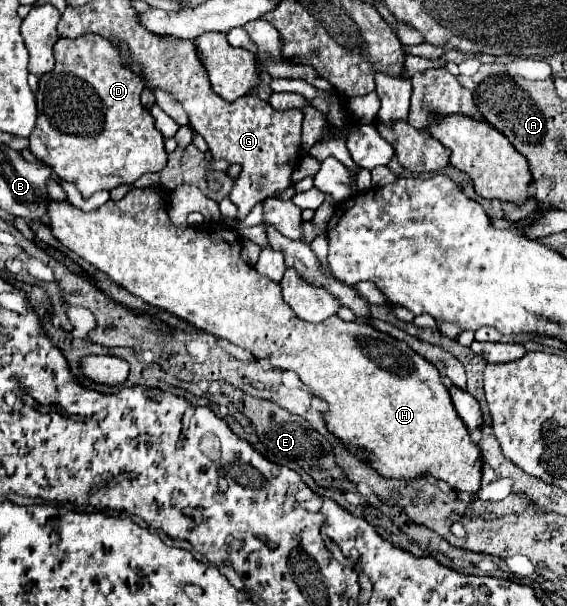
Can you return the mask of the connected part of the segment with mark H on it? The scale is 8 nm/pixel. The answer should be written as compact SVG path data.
M136 189L120 201L112 201L112 207L100 207L88 213L70 203L52 201L48 207L50 229L64 247L148 305L168 311L214 337L228 339L232 345L248 349L256 359L266 359L274 369L292 369L300 381L328 405L324 411L328 431L344 441L350 451L374 467L382 477L418 479L432 475L450 489L476 497L482 481L480 447L470 439L466 425L462 425L452 405L450 391L432 363L412 351L404 341L374 329L370 323L346 323L338 317L330 317L322 323L298 319L284 303L277 282L260 275L252 266L245 272L240 269L240 237L234 229L224 225L216 225L210 233L194 227L178 229L168 219L164 195L166 193L156 193L154 189Z

